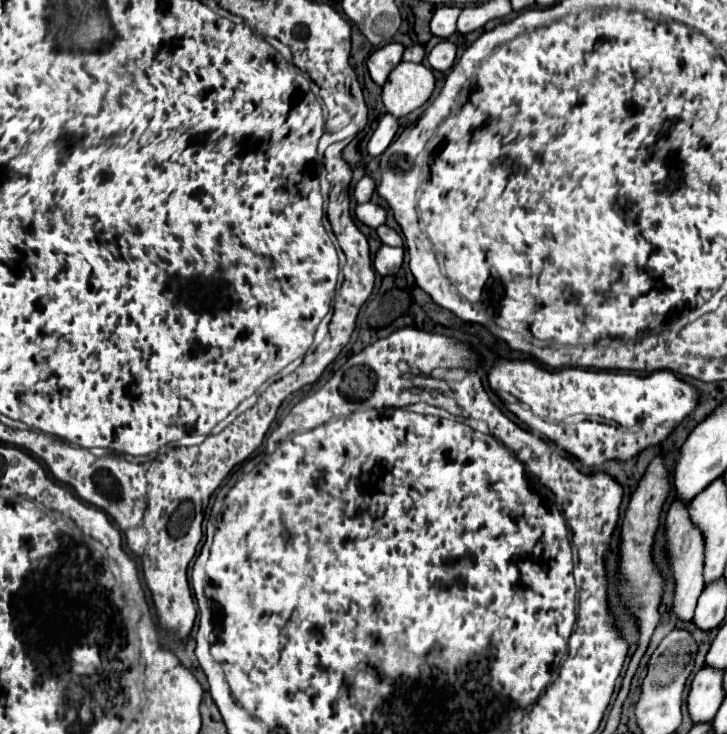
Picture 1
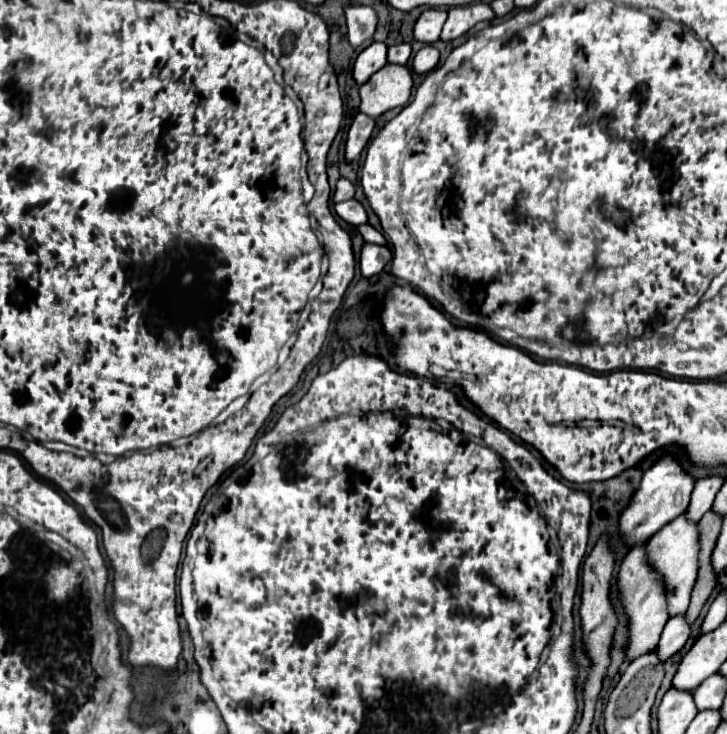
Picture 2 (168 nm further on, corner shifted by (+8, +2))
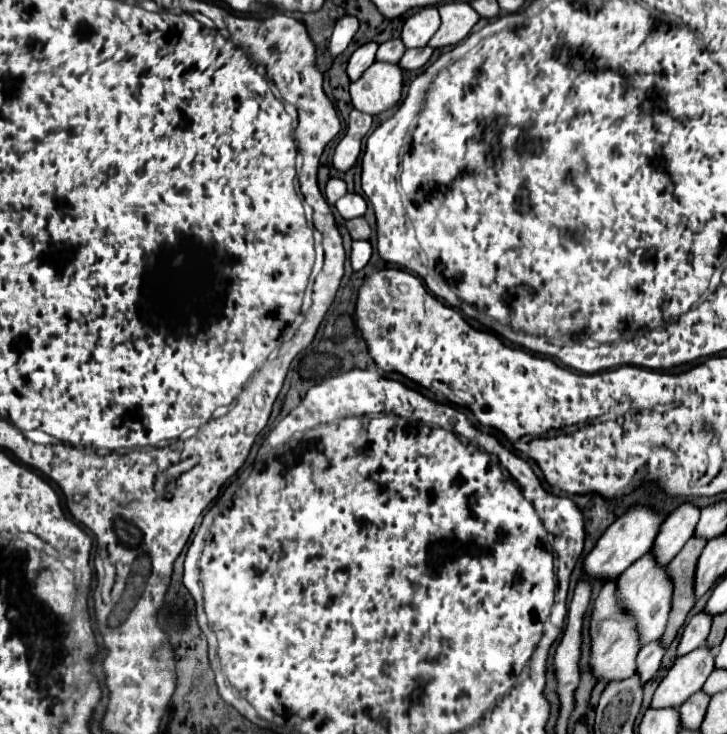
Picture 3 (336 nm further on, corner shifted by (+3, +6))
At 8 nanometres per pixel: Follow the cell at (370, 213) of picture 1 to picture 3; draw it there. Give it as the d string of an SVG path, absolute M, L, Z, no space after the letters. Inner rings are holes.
M353 192L353 194L345 194L343 198L339 198L339 200L335 202L335 208L337 208L337 212L339 212L345 220L351 220L351 218L359 218L359 216L365 214L367 202L365 202L363 196L359 196L359 194Z

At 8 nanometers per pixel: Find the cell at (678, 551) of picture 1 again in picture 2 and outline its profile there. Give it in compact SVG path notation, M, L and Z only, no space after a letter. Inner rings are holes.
M642 544L642 546L636 546L636 550L630 550L626 554L626 558L620 564L618 578L616 578L620 602L622 602L624 614L628 618L628 640L626 640L626 648L624 648L624 654L628 660L636 660L636 658L648 654L648 650L652 650L656 646L660 632L662 632L664 624L668 622L664 588L662 588L658 574L654 572L654 568L648 564L648 560L644 556L644 548L646 546Z

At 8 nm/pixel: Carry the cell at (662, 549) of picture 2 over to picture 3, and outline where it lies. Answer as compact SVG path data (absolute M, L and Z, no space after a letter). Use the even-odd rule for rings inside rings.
M647 552L637 562L633 562L621 576L619 576L619 602L625 610L631 610L633 618L637 618L637 626L641 630L643 646L645 642L653 642L663 636L669 620L673 600L673 580L669 578L669 566L659 564L655 552Z

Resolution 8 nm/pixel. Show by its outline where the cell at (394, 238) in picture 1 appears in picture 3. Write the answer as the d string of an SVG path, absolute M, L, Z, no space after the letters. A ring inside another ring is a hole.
M353 218L353 220L347 220L347 230L351 232L351 238L353 240L369 240L371 238L371 226L365 218Z

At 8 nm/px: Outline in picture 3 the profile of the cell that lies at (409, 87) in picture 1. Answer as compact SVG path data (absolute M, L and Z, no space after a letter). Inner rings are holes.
M375 62L357 82L351 82L351 100L359 112L375 116L393 108L401 100L401 90L403 70L397 64Z

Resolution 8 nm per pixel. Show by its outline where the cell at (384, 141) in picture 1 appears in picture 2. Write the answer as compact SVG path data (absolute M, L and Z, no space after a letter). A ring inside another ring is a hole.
M356 114L350 130L348 130L348 138L346 138L346 148L344 148L344 162L352 162L360 156L360 152L364 150L364 146L368 144L370 136L374 130L374 120L366 114Z

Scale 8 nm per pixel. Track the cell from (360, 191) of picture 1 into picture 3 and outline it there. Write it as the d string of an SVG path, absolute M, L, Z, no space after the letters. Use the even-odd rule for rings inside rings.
M331 178L325 186L325 198L329 204L335 204L341 196L347 194L347 184L341 178Z

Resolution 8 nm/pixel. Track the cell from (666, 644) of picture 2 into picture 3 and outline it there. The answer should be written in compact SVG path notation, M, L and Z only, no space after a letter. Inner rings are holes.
M661 638L653 640L645 648L641 648L641 654L637 656L637 672L641 674L643 680L651 680L655 676L665 652L667 652L667 648L663 646Z

